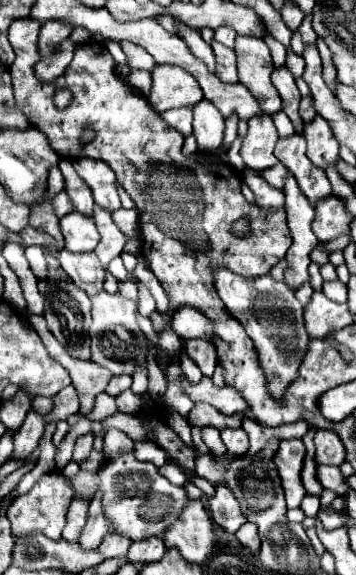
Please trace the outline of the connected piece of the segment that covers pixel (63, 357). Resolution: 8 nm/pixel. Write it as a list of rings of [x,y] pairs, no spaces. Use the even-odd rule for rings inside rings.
[[[30,316],[30,326],[38,332],[38,336],[42,338],[44,346],[48,348],[50,356],[62,364],[70,378],[72,378],[72,384],[78,392],[78,398],[80,398],[80,412],[70,416],[66,422],[68,424],[76,424],[82,416],[88,416],[94,408],[94,398],[106,390],[110,378],[112,378],[112,372],[94,364],[94,362],[82,362],[78,358],[72,358],[62,346],[60,342],[50,334],[50,330],[46,328],[46,320],[40,318],[40,316]]]

